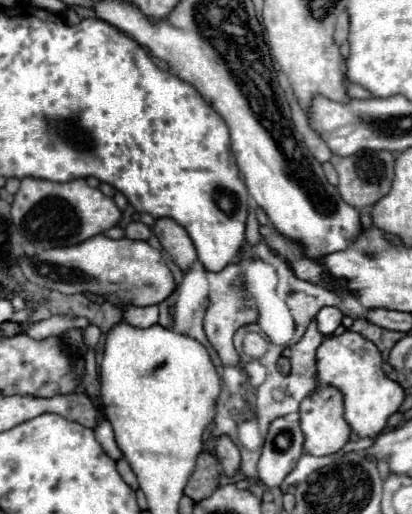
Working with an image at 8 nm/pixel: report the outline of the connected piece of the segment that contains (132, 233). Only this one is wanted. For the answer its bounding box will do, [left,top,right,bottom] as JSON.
[124,222,152,240]

